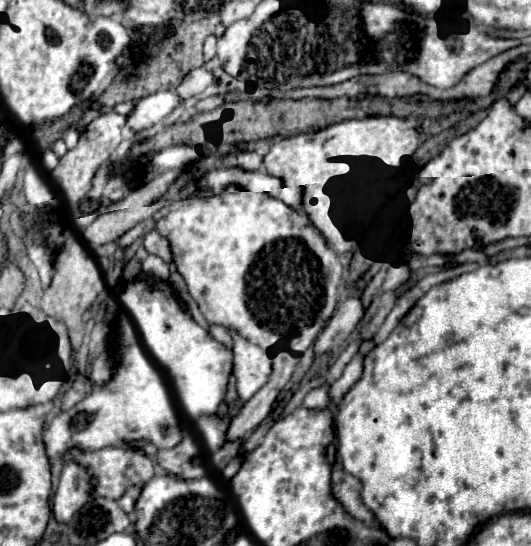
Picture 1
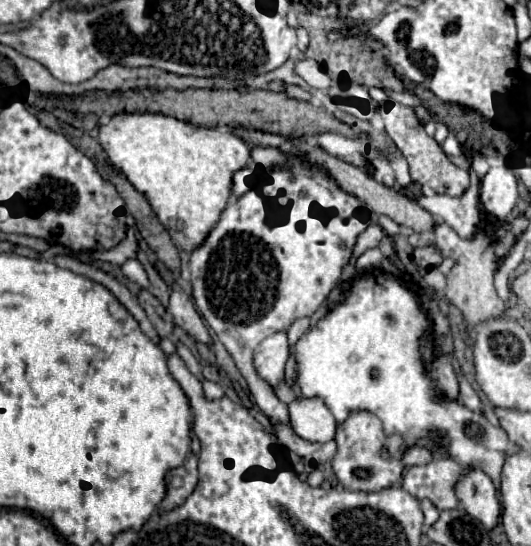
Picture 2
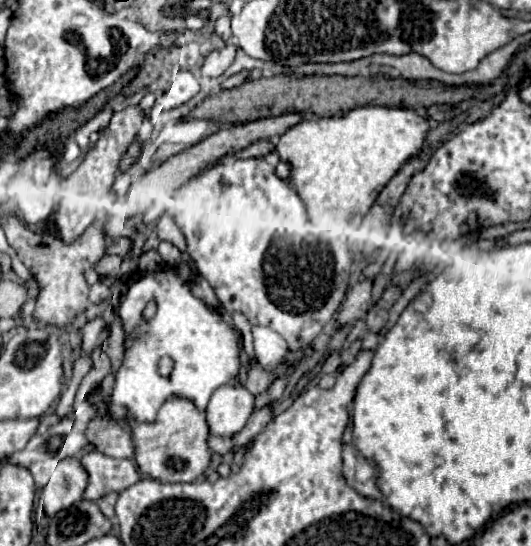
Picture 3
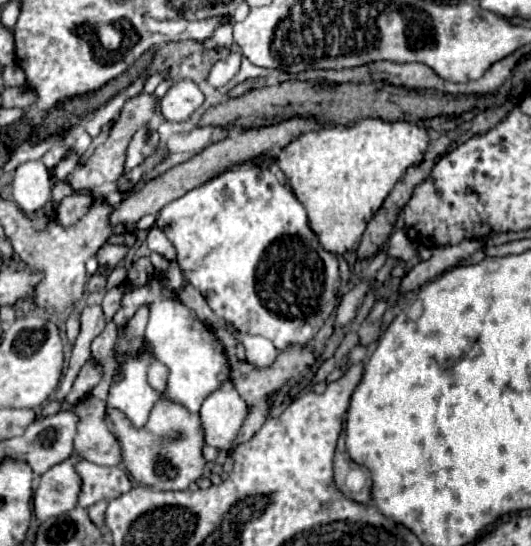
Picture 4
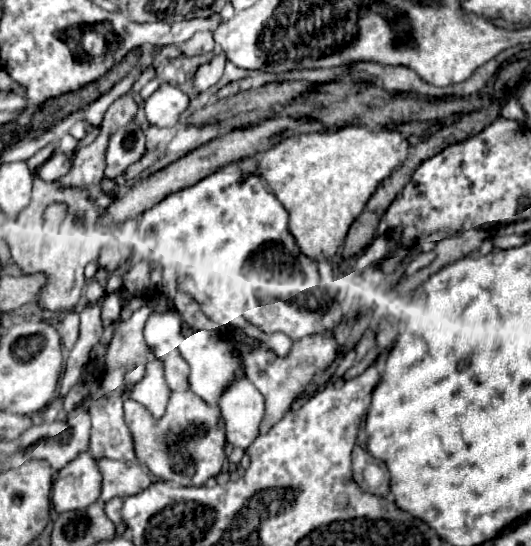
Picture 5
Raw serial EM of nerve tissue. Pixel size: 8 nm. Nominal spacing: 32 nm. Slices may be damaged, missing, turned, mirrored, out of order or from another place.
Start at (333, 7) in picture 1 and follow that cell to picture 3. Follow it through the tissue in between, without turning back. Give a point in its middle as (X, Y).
(328, 15)

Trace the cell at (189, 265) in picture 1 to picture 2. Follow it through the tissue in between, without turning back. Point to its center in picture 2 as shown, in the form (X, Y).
(274, 255)

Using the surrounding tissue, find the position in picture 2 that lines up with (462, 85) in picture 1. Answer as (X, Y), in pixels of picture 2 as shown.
(54, 81)

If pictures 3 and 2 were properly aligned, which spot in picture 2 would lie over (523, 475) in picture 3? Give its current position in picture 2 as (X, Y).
(16, 483)

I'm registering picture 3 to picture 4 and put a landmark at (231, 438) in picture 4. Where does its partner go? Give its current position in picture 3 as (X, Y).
(240, 430)

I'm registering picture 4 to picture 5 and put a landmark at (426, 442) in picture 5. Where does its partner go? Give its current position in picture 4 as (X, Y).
(408, 446)

